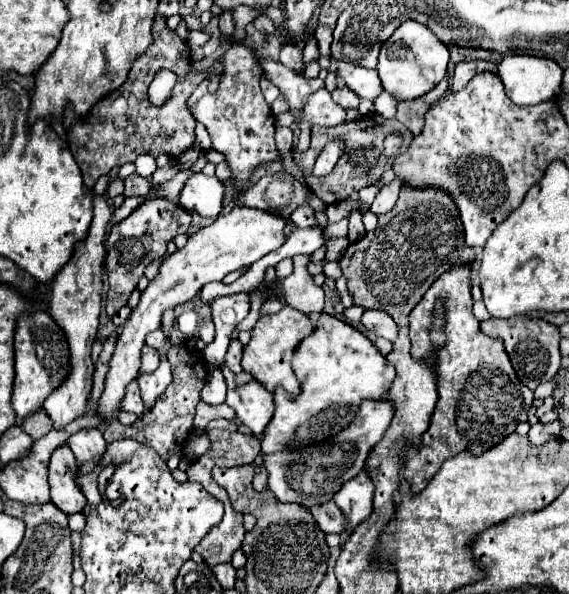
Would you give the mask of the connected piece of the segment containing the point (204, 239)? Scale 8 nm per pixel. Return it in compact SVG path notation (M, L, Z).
M235 206L227 214L219 214L217 220L189 236L187 246L175 254L171 254L159 268L157 278L145 288L141 294L141 300L137 308L131 312L131 318L125 322L123 330L119 332L115 352L111 358L111 370L105 380L105 390L103 396L97 402L97 412L99 416L107 418L119 410L119 402L125 394L125 386L137 378L139 370L139 358L141 358L141 348L145 346L145 336L153 330L159 328L161 324L161 314L167 308L175 308L179 304L189 302L207 282L223 280L225 274L239 270L239 268L249 268L253 262L263 258L265 254L277 250L285 242L285 220L283 216L277 216L275 212L259 210L259 208L247 208L247 206Z

